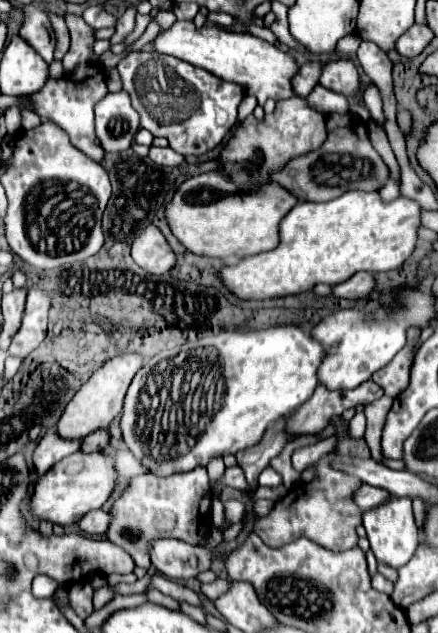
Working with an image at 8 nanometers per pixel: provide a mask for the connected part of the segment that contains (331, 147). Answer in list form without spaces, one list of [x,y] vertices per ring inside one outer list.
[[[330,115],[326,119],[328,125],[328,139],[318,151],[306,153],[302,157],[292,159],[280,173],[272,175],[276,183],[288,187],[298,201],[330,201],[346,191],[360,189],[360,191],[380,191],[390,177],[390,171],[382,157],[376,153],[368,139],[368,131],[362,129],[362,137],[358,135],[356,127],[360,121],[352,115]]]

